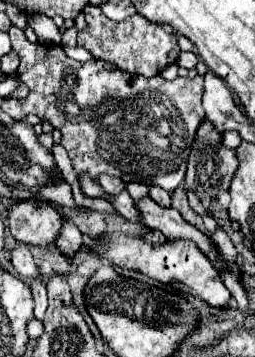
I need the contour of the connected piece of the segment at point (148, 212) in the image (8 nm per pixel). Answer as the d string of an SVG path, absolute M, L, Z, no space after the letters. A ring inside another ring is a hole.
M149 196L135 200L135 208L139 210L139 218L141 218L143 226L161 230L167 240L179 240L179 238L193 240L209 256L209 260L213 264L221 264L215 248L211 246L209 236L205 236L203 232L193 228L191 224L185 224L185 220L181 220L181 214L175 208L163 208L163 206L155 204Z

